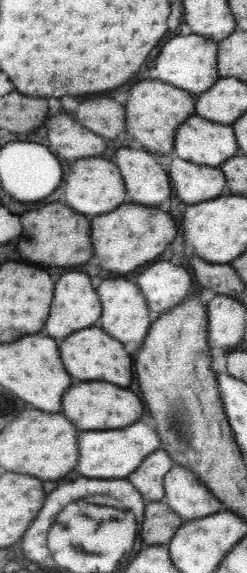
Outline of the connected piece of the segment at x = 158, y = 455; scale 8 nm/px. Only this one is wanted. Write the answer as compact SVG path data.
M162 449L154 450L154 453L146 456L146 459L126 477L138 490L144 499L144 503L161 501L164 497L163 477L164 473L172 467L173 461Z

